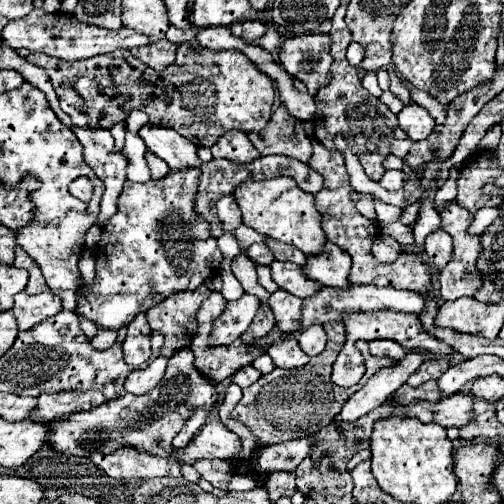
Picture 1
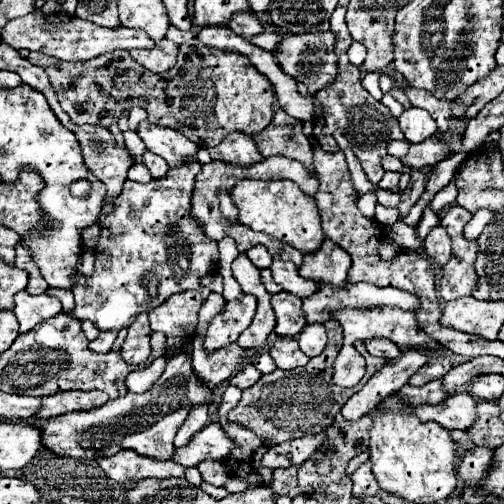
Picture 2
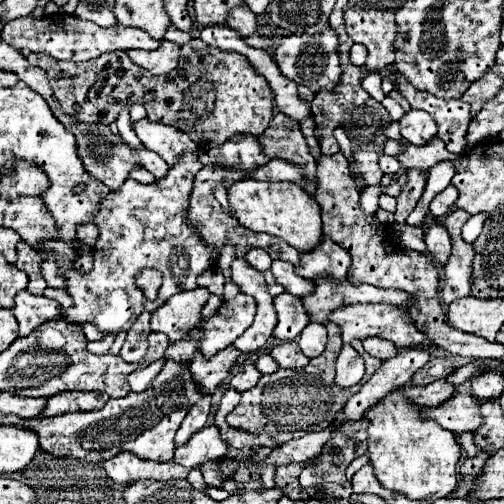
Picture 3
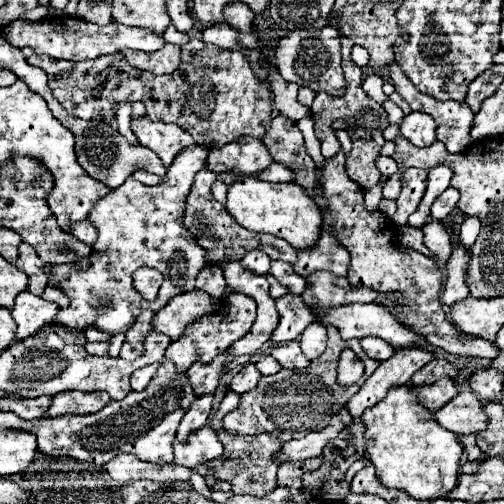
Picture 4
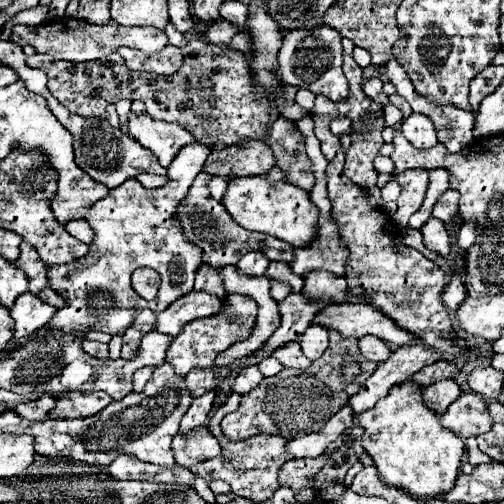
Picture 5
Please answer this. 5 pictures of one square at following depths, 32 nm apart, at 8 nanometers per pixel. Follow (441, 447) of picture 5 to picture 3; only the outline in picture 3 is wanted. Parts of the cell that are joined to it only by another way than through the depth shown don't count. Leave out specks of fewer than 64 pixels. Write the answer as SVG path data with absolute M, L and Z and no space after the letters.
M394 390L388 394L380 404L376 404L372 410L366 412L366 418L370 418L368 426L368 456L374 466L374 476L378 482L392 492L404 494L410 500L426 500L434 502L440 498L446 498L452 494L458 486L458 476L456 476L456 464L460 460L460 446L454 440L454 434L440 428L436 422L424 422L418 416L418 406L412 404L410 400L404 398L402 390Z

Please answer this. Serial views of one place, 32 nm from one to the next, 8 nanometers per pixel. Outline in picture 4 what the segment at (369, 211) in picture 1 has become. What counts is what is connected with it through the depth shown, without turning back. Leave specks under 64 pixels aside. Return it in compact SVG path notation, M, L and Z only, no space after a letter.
M378 184L368 190L364 190L364 206L372 211L378 210L379 202L382 198L382 185Z

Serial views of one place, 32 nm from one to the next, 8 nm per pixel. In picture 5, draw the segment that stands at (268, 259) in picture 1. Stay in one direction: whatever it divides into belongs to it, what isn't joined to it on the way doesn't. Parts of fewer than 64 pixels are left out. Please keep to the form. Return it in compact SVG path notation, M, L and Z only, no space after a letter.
M248 252L244 258L241 258L237 267L240 274L250 274L250 276L260 276L266 274L270 260L266 256L262 256L262 252Z

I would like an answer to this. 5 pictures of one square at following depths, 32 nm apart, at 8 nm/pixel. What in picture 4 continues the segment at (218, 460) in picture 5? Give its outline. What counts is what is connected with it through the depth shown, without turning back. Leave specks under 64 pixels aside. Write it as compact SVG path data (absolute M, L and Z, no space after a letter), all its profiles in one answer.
M226 392L226 396L222 398L220 408L216 410L210 426L218 432L220 442L224 444L224 454L208 464L200 464L196 466L196 472L200 472L202 476L206 474L206 468L212 468L218 476L218 480L228 480L234 486L234 494L254 494L254 496L264 496L270 490L276 488L276 470L280 464L272 462L272 454L276 454L282 448L282 442L276 440L276 436L270 434L256 434L256 436L240 436L240 434L232 434L222 426L222 418L232 412L240 402L240 394L236 392Z

